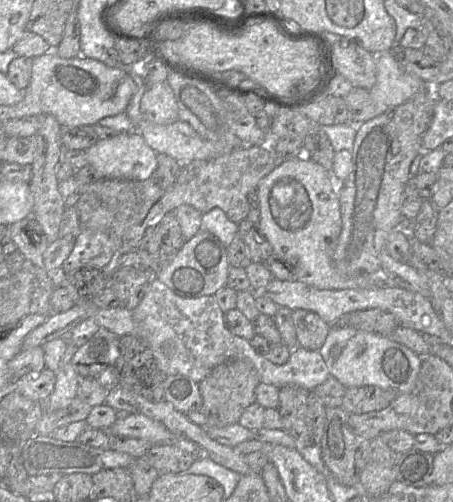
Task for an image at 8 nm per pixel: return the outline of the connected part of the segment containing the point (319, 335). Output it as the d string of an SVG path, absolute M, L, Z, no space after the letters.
M304 309L293 310L292 319L298 346L319 351L325 343L330 325L316 313Z

